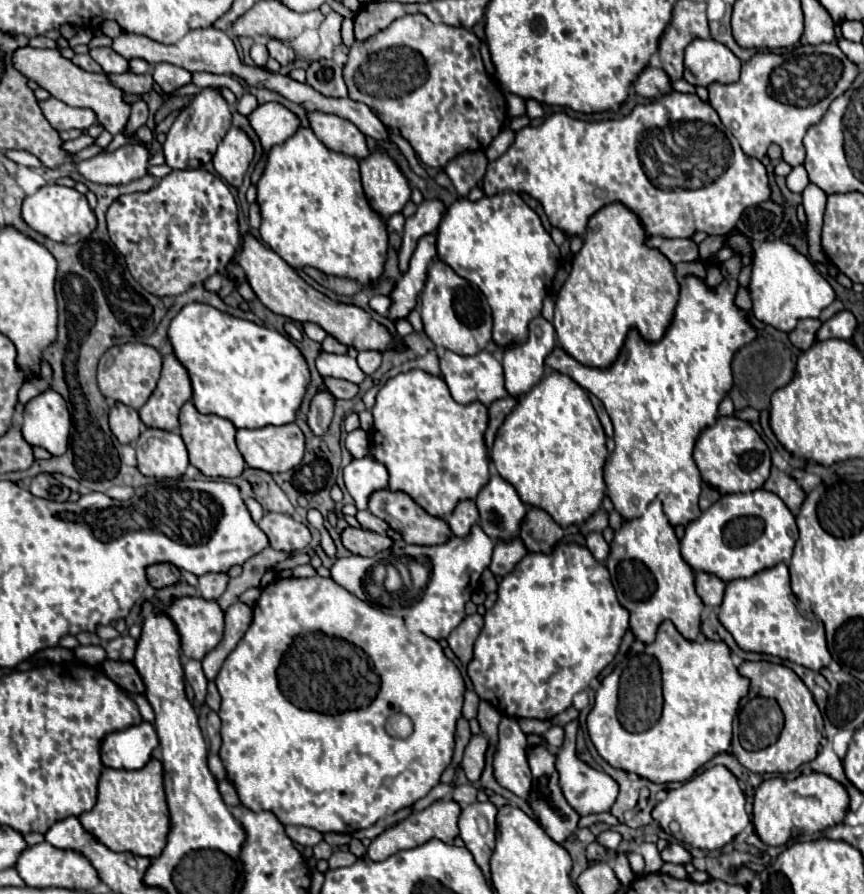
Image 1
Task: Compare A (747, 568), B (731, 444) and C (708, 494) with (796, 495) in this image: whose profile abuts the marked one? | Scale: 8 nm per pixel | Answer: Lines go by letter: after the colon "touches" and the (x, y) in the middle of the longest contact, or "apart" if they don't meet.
A: touches (780, 499)
B: touches (767, 477)
C: apart

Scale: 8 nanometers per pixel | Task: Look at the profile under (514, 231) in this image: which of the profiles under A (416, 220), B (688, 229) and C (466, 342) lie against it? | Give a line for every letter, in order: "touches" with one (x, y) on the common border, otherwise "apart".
A: touches (439, 223)
B: touches (502, 192)
C: touches (478, 289)

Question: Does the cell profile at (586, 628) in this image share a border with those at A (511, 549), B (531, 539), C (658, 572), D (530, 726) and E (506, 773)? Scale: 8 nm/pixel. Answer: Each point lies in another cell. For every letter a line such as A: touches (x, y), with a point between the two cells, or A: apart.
A: touches (515, 565)
B: touches (543, 551)
C: touches (617, 597)
D: touches (534, 719)
E: touches (510, 717)

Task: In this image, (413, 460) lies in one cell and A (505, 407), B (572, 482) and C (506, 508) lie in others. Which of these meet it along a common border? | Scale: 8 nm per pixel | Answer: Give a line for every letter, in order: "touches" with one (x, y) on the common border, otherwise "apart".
A: touches (485, 430)
B: touches (489, 459)
C: touches (482, 486)

